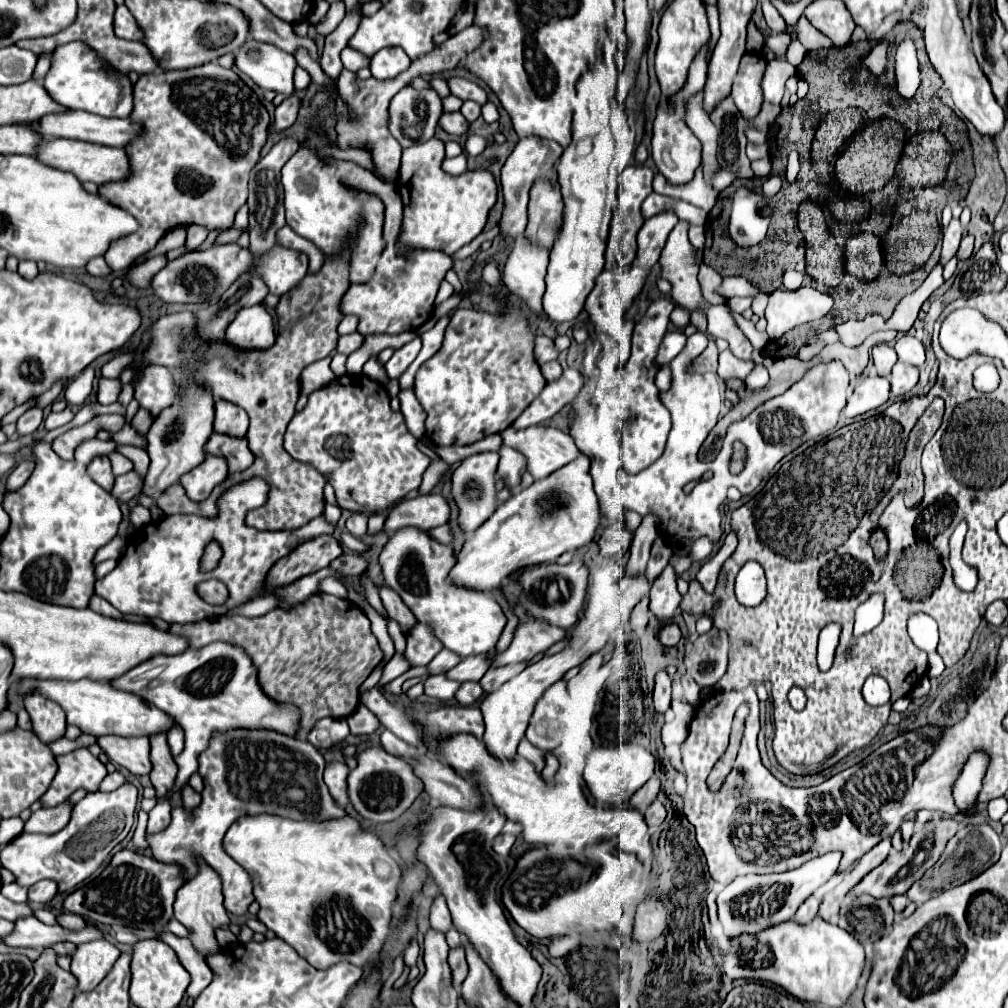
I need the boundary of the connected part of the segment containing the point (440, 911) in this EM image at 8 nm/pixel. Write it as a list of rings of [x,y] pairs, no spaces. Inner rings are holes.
[[[440,894],[434,904],[432,904],[432,912],[430,912],[430,926],[436,926],[438,930],[450,930],[452,928],[452,916],[446,904],[444,894]]]

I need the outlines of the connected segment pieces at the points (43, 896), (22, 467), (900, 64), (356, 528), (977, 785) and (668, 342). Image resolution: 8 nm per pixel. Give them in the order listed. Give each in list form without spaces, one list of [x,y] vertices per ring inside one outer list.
[[[40,880],[28,888],[28,902],[32,904],[46,904],[48,900],[54,898],[58,892],[58,884],[54,880]]]
[[[28,460],[20,462],[20,464],[16,466],[16,470],[12,470],[12,474],[8,476],[8,490],[18,490],[20,486],[24,486],[26,480],[30,478],[34,466],[36,466],[36,464],[34,464],[34,462],[28,462]]]
[[[908,38],[896,50],[896,84],[902,98],[912,98],[920,86],[917,52],[913,41]]]
[[[356,512],[346,520],[346,528],[350,534],[354,534],[356,538],[362,538],[366,534],[366,524],[368,524],[368,516]]]
[[[972,754],[970,762],[960,772],[960,778],[956,780],[956,786],[954,786],[954,796],[956,796],[956,804],[962,810],[968,810],[974,806],[976,794],[982,788],[982,776],[984,776],[986,764],[988,764],[986,754]]]
[[[672,330],[666,332],[666,338],[662,338],[662,344],[658,348],[658,356],[656,356],[656,364],[658,366],[666,366],[670,364],[672,358],[678,356],[678,352],[686,346],[686,336],[682,330]]]

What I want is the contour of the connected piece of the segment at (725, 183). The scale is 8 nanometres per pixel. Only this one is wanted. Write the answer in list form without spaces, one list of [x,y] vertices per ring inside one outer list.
[[[720,168],[720,172],[714,176],[714,180],[712,180],[712,186],[714,186],[714,190],[716,192],[722,192],[724,188],[728,188],[730,184],[732,184],[732,174],[728,174],[728,170],[724,170],[724,168]]]

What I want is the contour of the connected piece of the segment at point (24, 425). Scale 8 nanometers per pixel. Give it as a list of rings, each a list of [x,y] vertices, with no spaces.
[[[38,408],[27,410],[16,423],[16,431],[19,437],[33,433],[44,421],[43,411]]]

